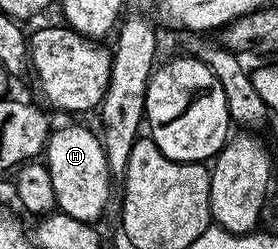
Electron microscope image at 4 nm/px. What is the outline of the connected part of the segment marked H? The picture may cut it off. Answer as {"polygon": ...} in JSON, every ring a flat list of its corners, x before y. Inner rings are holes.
{"polygon":[[69,124,66,128,59,129,58,132,57,129,50,131,49,143,45,145,43,153,43,163,49,167,51,183,55,185,57,208,76,220,97,222,109,204,109,184,111,185,109,167,100,135,89,128,80,128,77,124]]}

